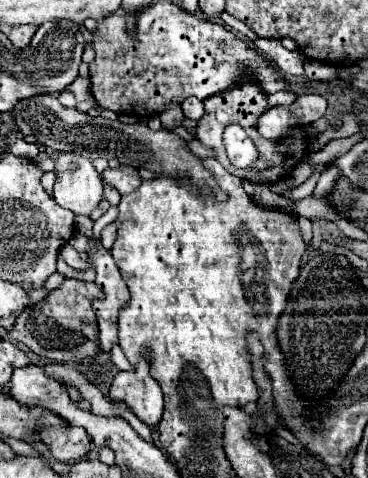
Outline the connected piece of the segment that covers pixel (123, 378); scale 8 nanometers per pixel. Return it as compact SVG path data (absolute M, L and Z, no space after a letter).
M142 356L132 370L122 370L114 376L110 398L126 402L134 414L146 424L158 424L164 410L160 384L150 376L150 364Z

